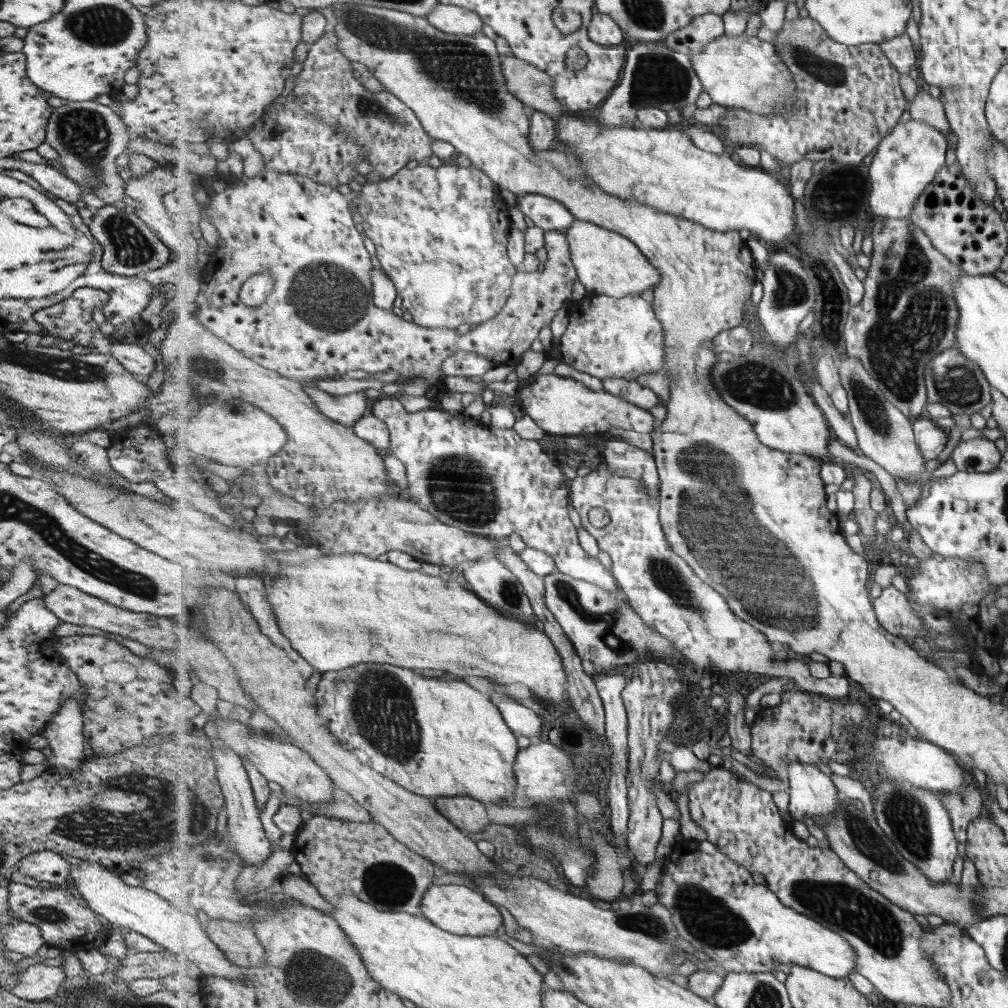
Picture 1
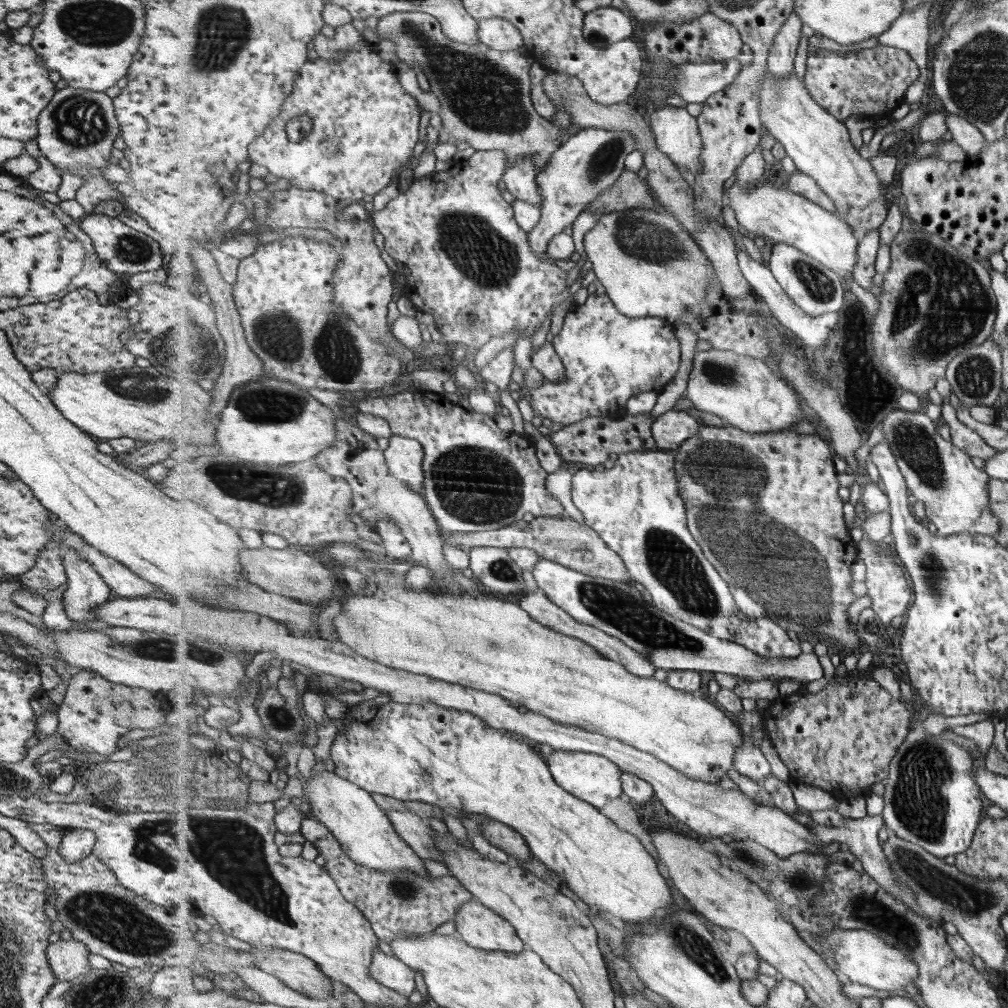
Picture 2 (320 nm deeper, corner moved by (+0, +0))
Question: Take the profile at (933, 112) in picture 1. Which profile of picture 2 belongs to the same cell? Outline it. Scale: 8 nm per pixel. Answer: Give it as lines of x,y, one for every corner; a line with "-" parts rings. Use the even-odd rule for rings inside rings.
948,113
947,124
952,140
967,151
968,158
974,159
977,154
983,152
983,148
991,144
975,123
969,122
962,116

